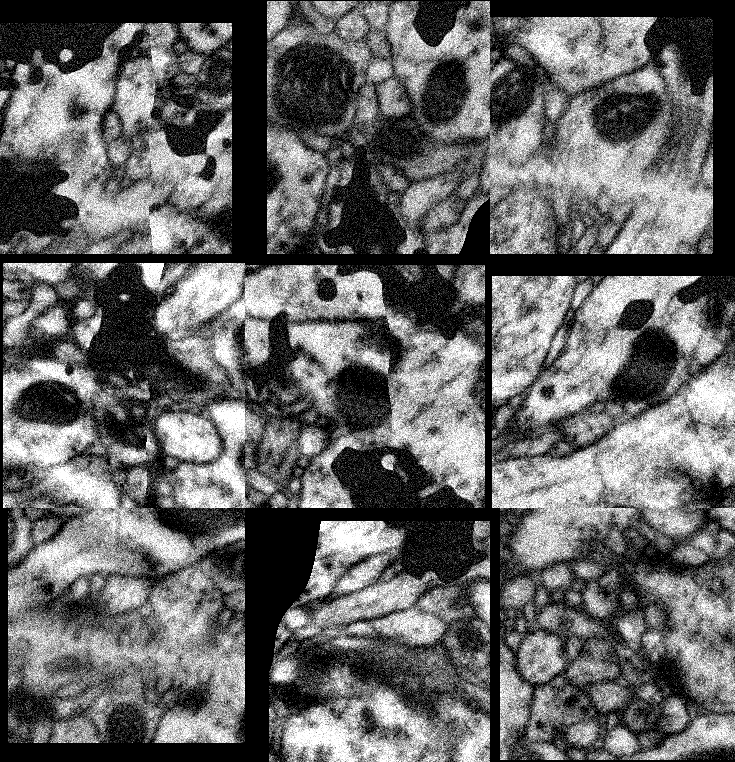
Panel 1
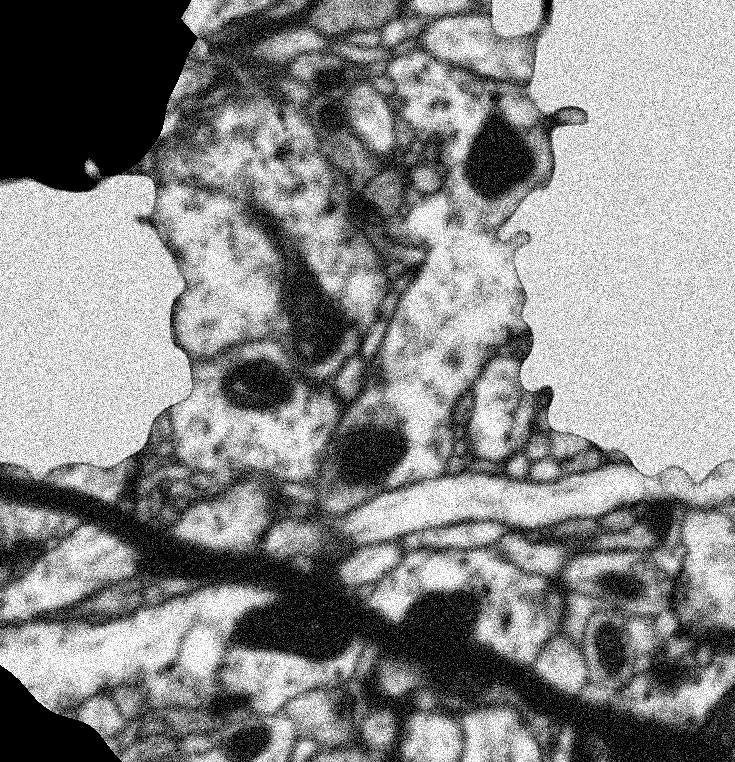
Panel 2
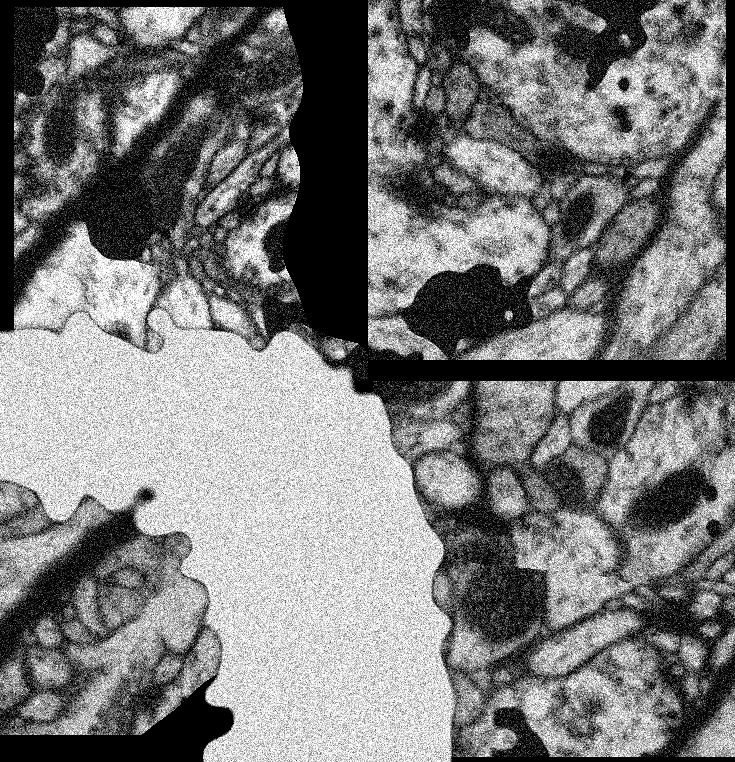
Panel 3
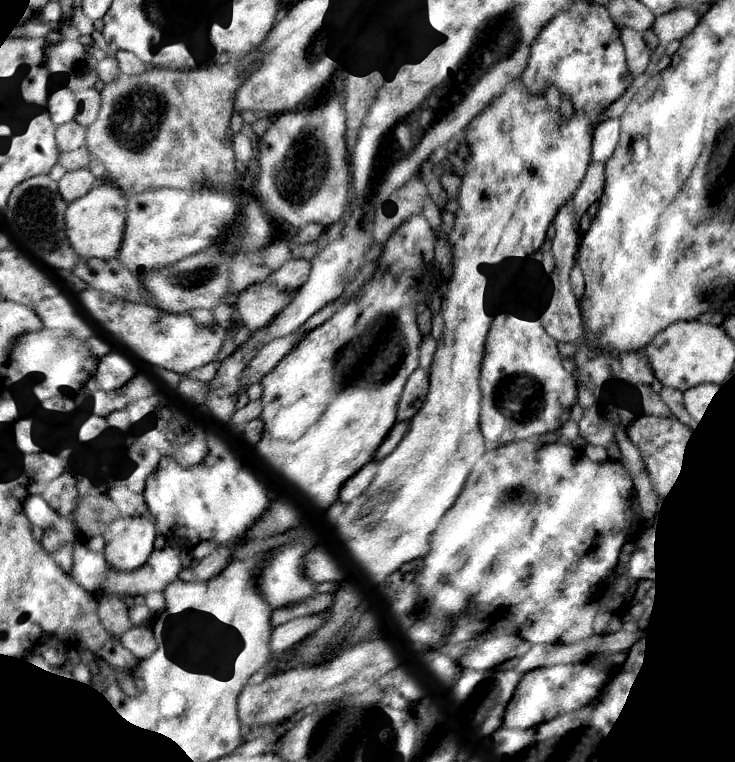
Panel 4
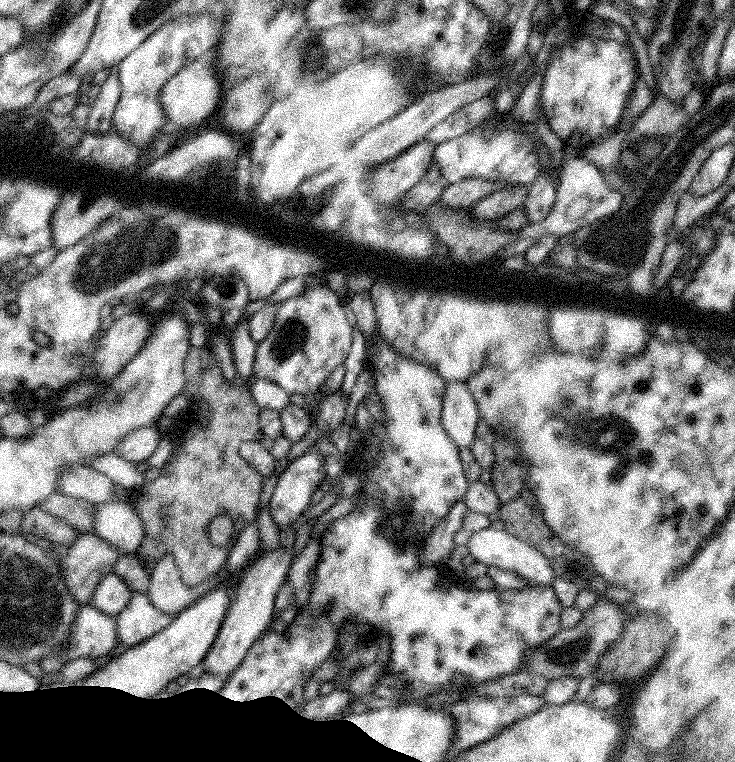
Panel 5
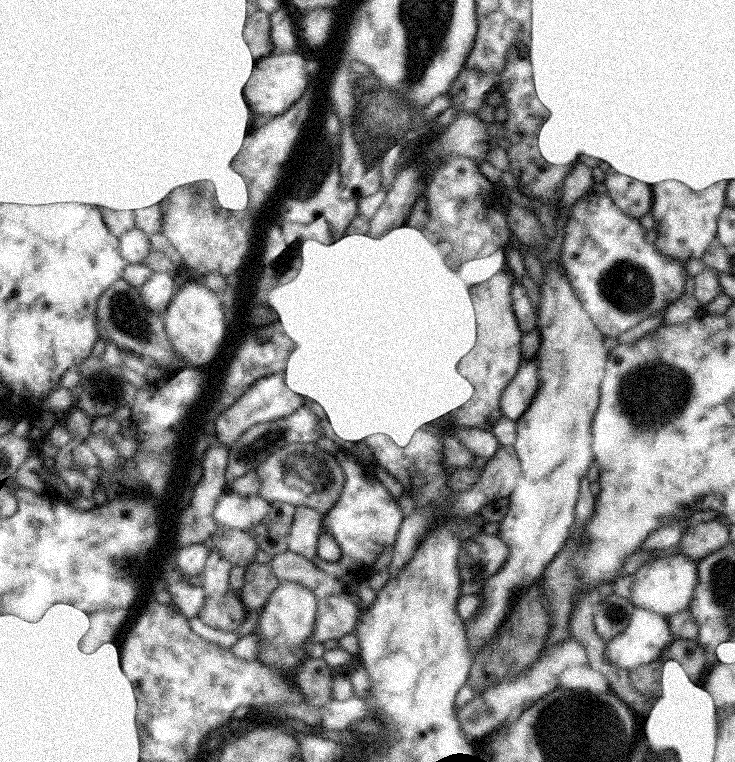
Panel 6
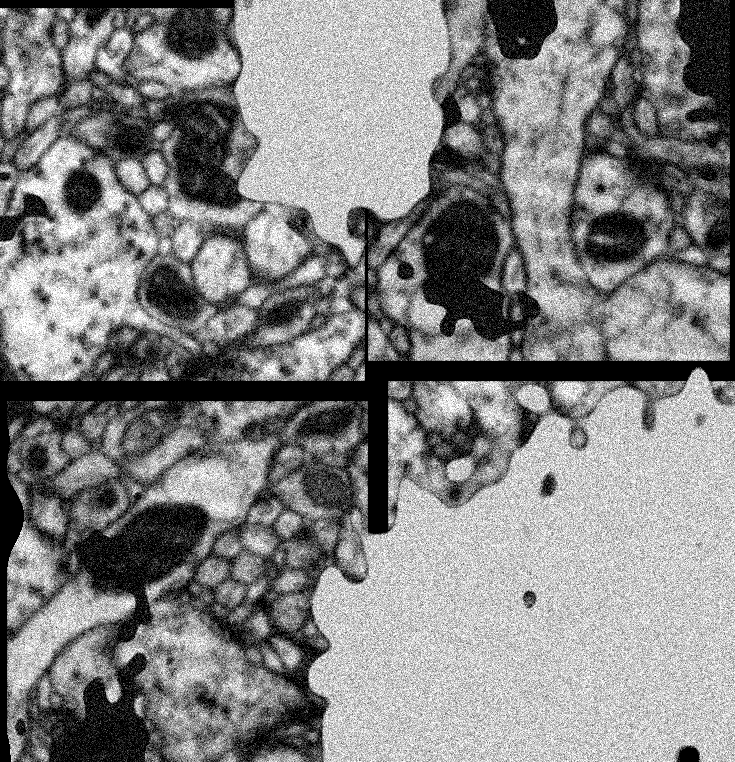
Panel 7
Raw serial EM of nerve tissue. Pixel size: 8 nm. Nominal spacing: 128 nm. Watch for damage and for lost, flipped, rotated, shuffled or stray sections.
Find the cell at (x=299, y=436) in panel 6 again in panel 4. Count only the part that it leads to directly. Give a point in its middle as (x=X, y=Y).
(x=100, y=403)

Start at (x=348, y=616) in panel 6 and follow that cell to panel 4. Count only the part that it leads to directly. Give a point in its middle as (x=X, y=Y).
(x=92, y=571)

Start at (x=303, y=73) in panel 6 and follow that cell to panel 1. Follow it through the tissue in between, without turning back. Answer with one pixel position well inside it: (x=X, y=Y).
(x=192, y=437)

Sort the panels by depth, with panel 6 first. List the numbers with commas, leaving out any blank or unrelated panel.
6, 4, 7, 1, 2, 3, 5

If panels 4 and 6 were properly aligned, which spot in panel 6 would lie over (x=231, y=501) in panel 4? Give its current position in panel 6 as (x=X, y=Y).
(x=379, y=519)

